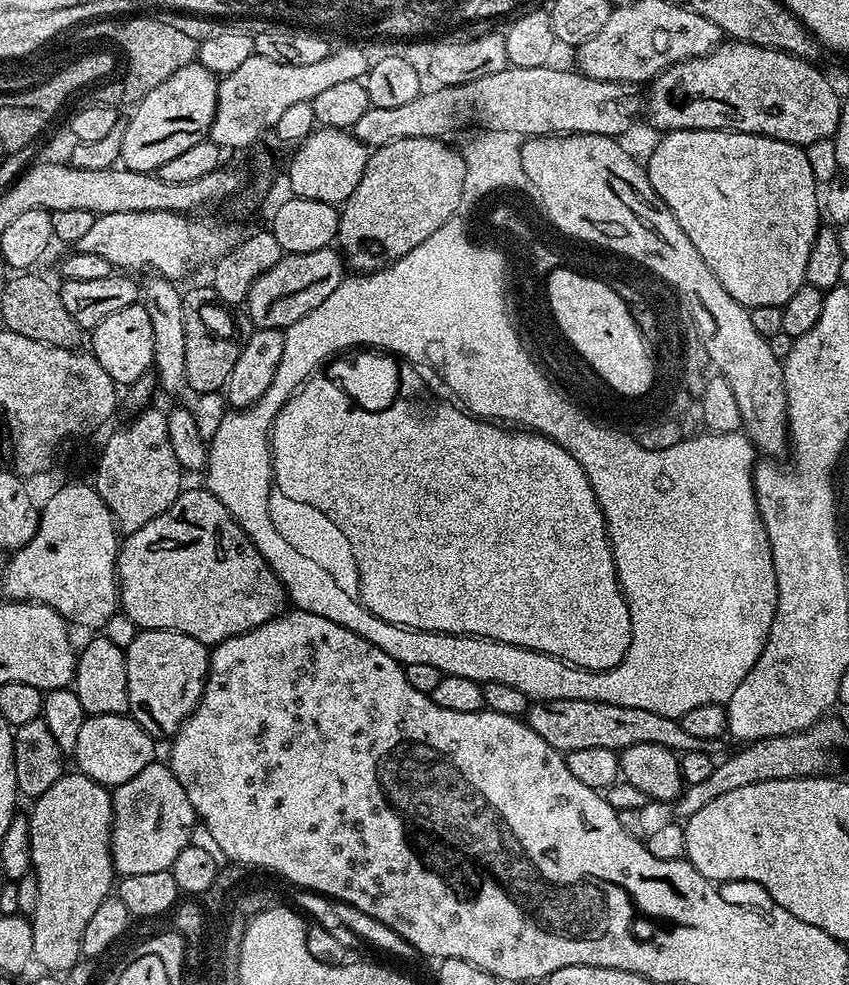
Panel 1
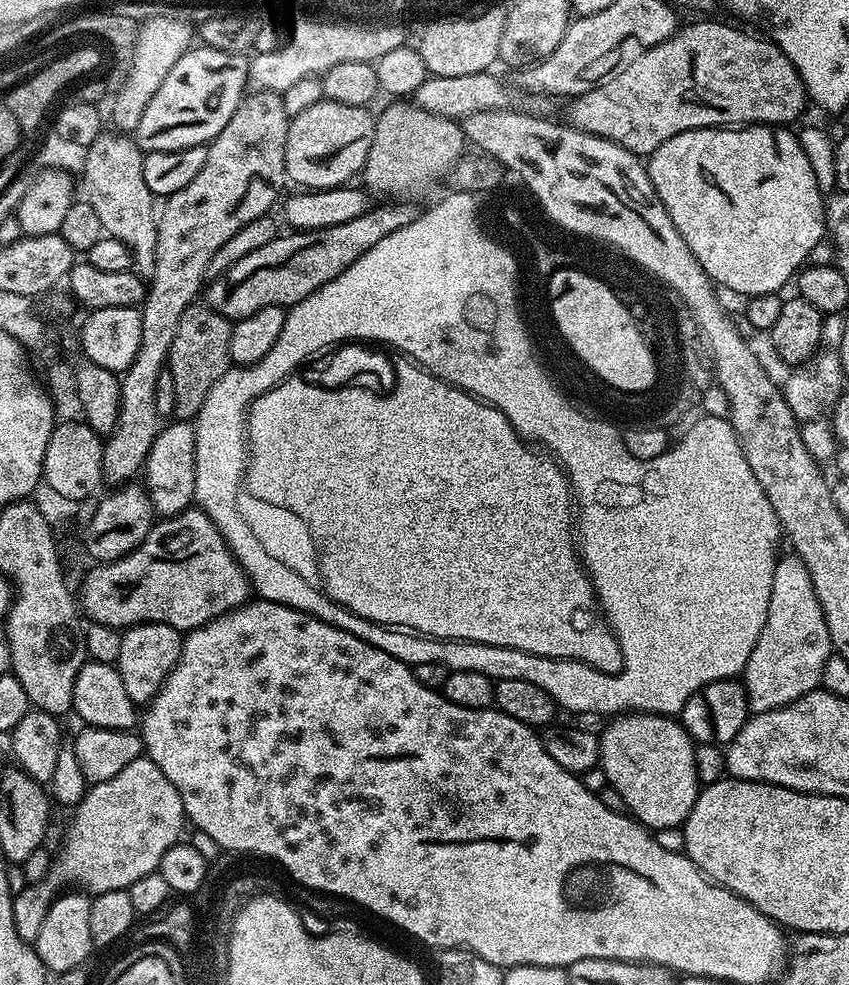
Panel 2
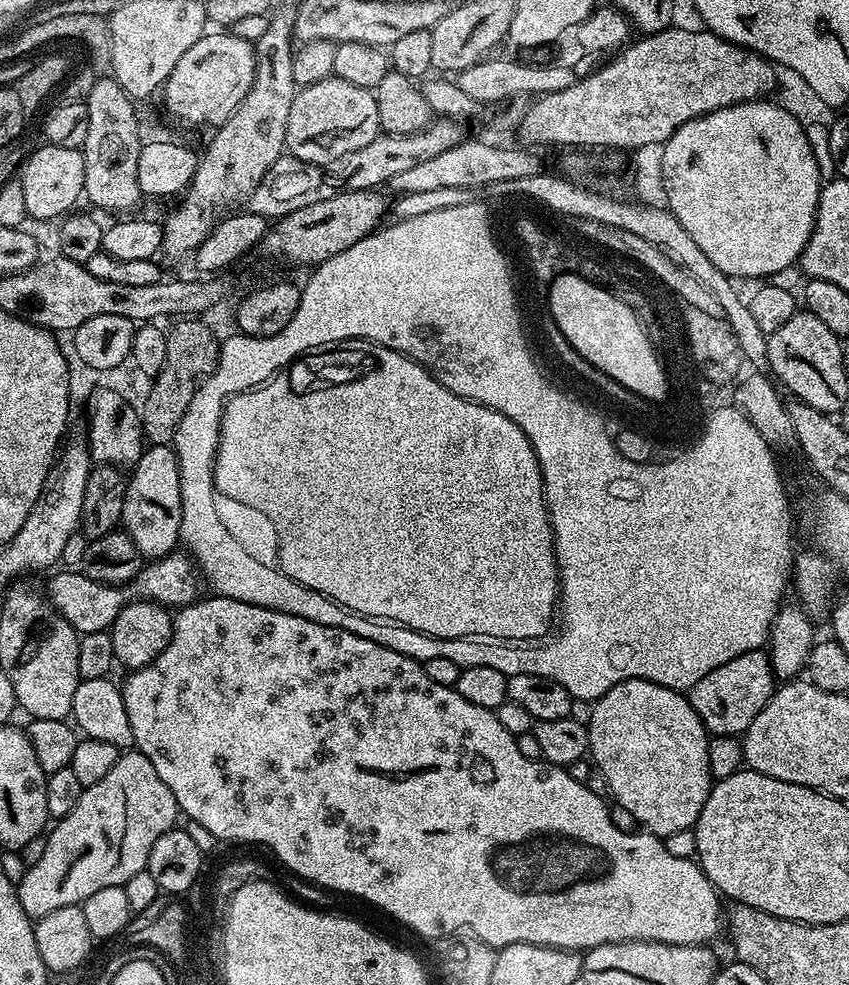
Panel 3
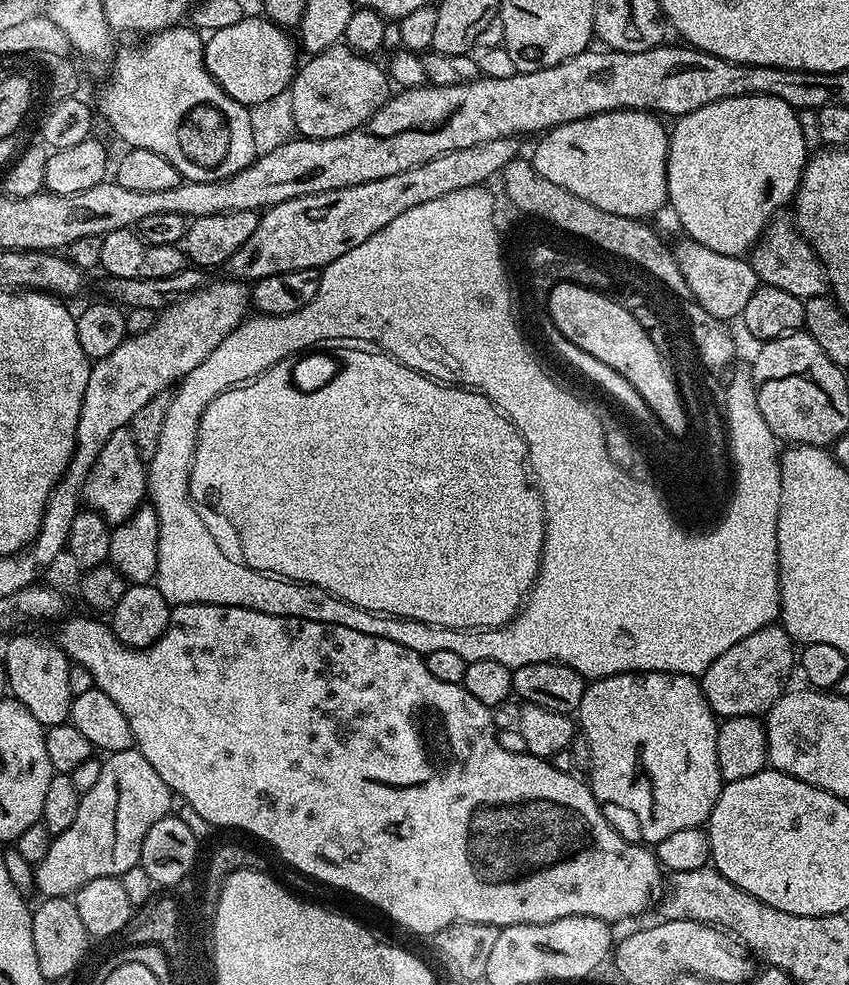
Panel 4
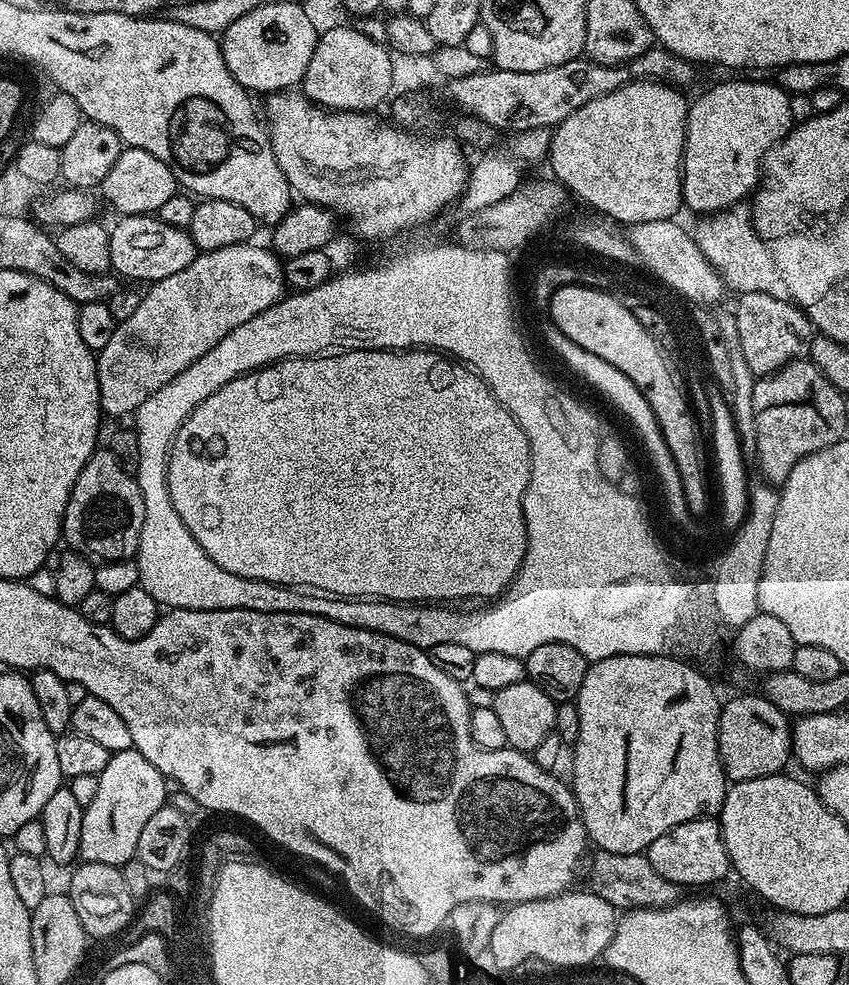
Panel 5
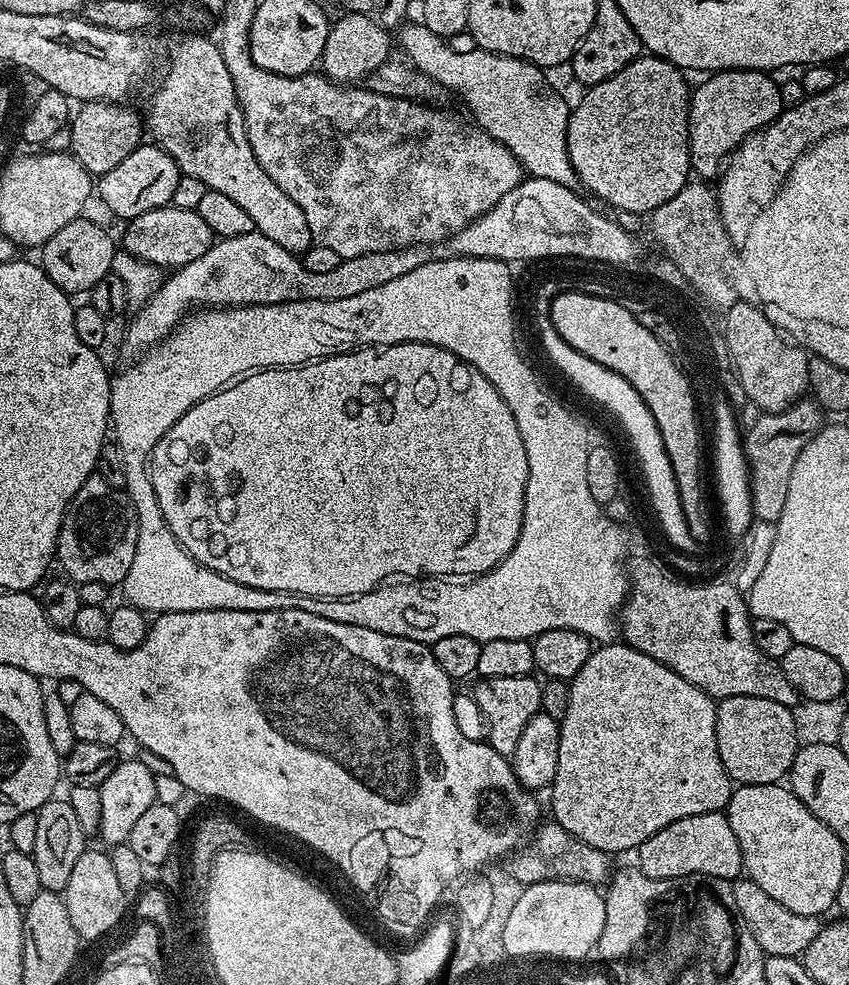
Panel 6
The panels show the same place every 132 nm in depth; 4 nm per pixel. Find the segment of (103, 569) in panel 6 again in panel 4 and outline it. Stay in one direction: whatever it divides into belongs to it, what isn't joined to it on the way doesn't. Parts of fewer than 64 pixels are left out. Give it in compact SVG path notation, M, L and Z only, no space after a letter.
M119 428L106 438L106 446L102 446L102 454L94 462L90 474L84 483L83 503L93 512L100 513L100 517L110 526L115 526L126 522L137 512L140 505L145 503L146 493L148 491L148 473L146 471L146 462L138 454L138 446L134 442L131 431L128 428Z

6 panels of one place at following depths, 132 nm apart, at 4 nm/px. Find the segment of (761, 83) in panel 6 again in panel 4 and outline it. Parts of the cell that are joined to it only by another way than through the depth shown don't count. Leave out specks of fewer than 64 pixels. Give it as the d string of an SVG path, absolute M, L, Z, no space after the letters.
M739 96L738 98L722 98L718 102L710 102L710 106L702 106L690 114L679 117L676 125L671 125L668 137L668 204L676 211L676 220L684 227L683 235L697 244L710 250L718 250L718 254L743 257L751 253L766 229L773 223L772 215L779 208L793 203L796 191L800 189L800 179L804 173L804 165L808 163L810 149L802 138L802 126L798 126L797 109L791 108L782 98L769 96Z

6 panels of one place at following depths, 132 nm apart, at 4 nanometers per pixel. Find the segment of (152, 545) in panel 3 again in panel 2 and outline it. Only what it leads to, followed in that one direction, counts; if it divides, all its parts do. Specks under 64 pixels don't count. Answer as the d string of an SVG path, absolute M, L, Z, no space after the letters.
M173 419L165 423L150 446L150 454L142 469L142 483L148 489L153 509L161 517L176 516L193 507L194 494L194 438L196 425L192 420Z

